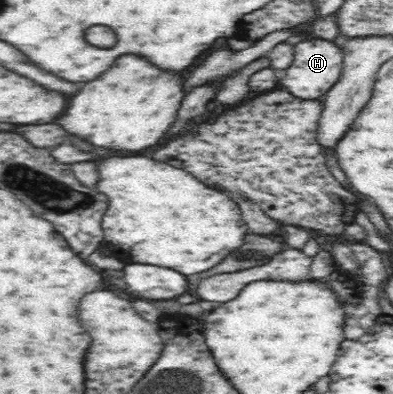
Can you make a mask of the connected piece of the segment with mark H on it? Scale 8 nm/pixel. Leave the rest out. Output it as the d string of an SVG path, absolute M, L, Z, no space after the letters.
M309 38L294 44L293 64L280 73L281 84L295 98L316 100L326 94L341 77L344 65L344 49L332 40Z

